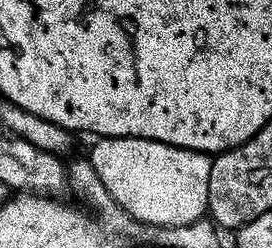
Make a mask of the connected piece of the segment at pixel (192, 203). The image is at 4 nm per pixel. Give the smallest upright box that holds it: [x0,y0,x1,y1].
[87,137,212,227]

